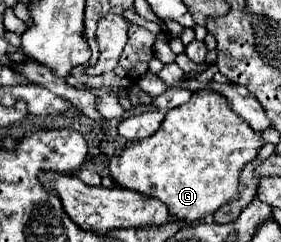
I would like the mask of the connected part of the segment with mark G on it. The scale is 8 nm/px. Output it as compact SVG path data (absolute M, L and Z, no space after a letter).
M202 89L192 93L192 99L188 103L170 109L154 135L128 143L120 155L114 155L110 159L108 167L110 177L118 187L128 187L142 195L156 197L166 203L172 219L192 223L212 215L216 209L238 197L238 175L242 167L258 155L262 145L264 139L256 135L252 127L228 107L222 95L212 93L210 89Z

